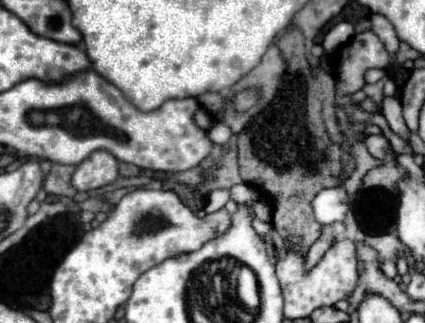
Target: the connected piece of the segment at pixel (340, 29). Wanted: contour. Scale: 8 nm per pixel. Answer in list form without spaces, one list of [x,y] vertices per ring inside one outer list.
[[[339,22],[339,24],[335,24],[325,34],[325,52],[327,54],[335,54],[335,50],[339,50],[339,46],[347,44],[351,36],[353,36],[353,24],[351,22]]]

